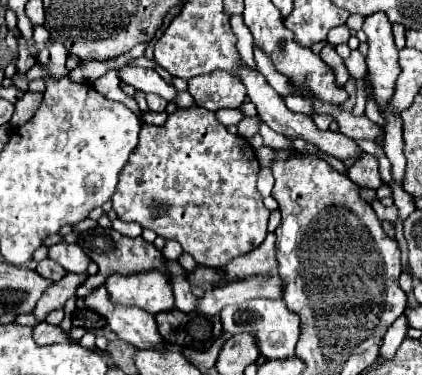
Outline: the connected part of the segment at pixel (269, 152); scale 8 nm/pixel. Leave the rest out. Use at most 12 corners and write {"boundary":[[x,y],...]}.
{"boundary":[[263,144],[257,150],[261,168],[275,162],[275,150]]}

